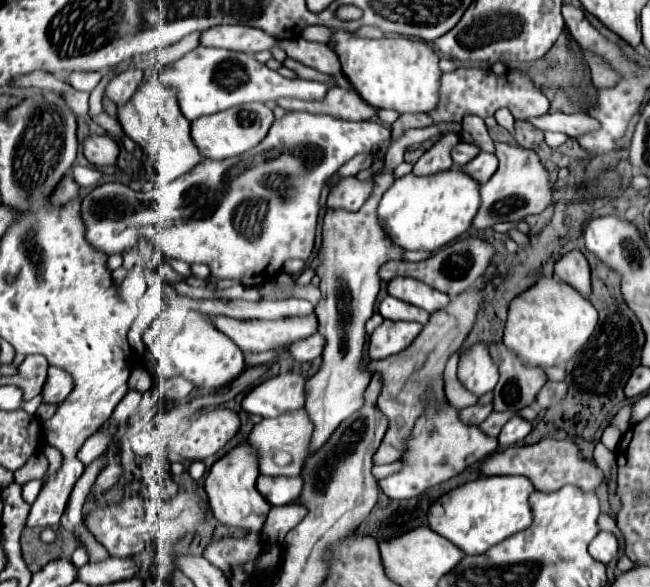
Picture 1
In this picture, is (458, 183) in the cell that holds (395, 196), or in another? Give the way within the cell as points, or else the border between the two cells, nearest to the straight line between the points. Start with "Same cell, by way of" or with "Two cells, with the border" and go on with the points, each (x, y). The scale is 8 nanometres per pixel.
Same cell, by way of (426, 194)

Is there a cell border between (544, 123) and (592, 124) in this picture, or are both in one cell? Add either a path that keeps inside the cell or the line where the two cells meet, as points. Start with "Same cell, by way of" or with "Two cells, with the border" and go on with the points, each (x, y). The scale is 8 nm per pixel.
Same cell, by way of (568, 122)

